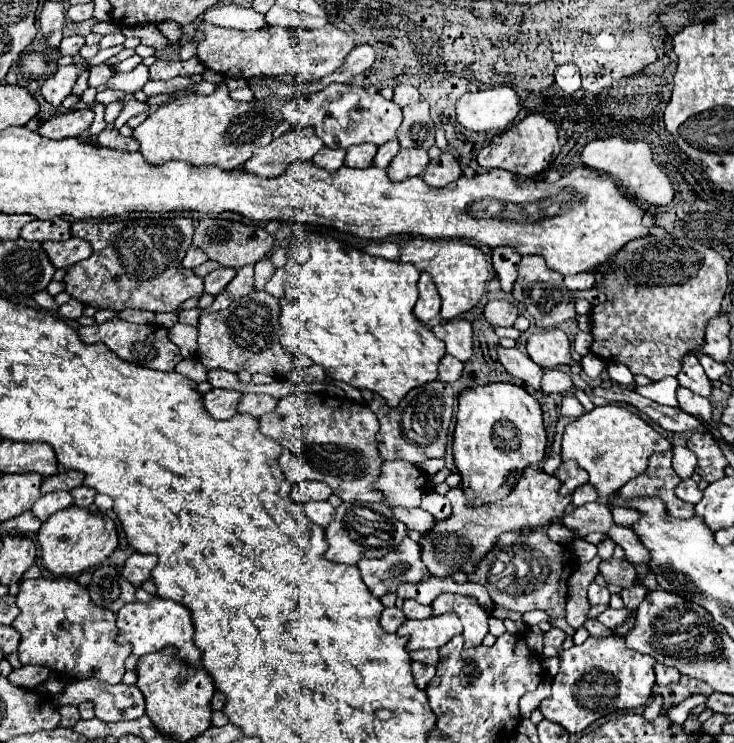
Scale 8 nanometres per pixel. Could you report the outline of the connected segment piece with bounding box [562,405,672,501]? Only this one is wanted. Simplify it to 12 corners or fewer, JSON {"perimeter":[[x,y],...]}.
{"perimeter":[[594,407],[566,425],[562,461],[600,501],[672,445],[636,413]]}

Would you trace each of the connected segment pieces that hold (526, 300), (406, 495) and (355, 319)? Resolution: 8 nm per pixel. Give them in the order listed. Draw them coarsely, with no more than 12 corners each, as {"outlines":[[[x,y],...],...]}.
{"outlines":[[[522,257],[512,297],[538,327],[576,315],[562,275]],[[386,461],[374,485],[390,505],[418,507],[426,475]],[[312,231],[279,343],[390,407],[438,377],[414,265]]]}

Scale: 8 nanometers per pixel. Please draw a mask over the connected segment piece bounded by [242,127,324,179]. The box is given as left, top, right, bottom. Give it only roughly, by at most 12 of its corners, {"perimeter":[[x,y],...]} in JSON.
{"perimeter":[[312,127],[286,131],[258,147],[244,171],[278,177],[324,147]]}

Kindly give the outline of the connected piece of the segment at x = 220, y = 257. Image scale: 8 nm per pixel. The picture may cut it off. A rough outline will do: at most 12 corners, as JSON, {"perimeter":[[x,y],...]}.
{"perimeter":[[200,219],[192,245],[224,267],[266,257],[274,237],[258,225]]}

